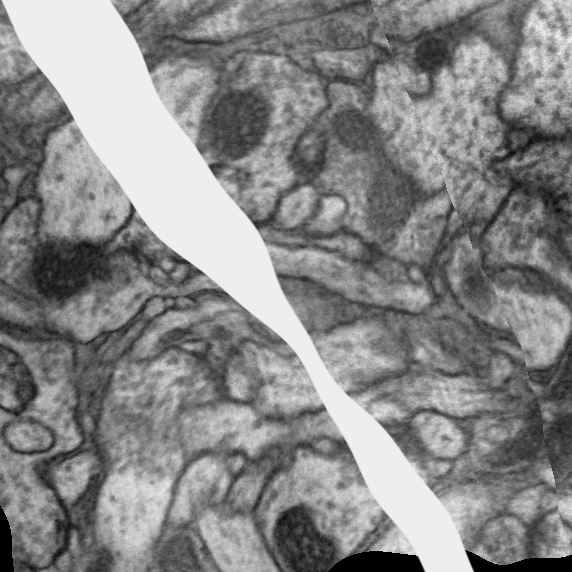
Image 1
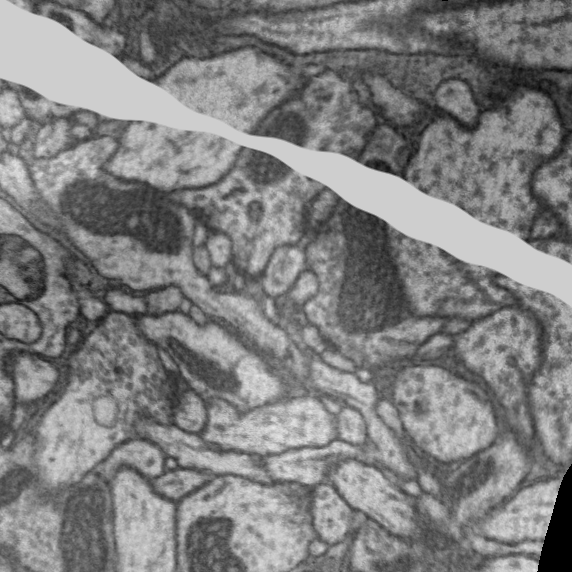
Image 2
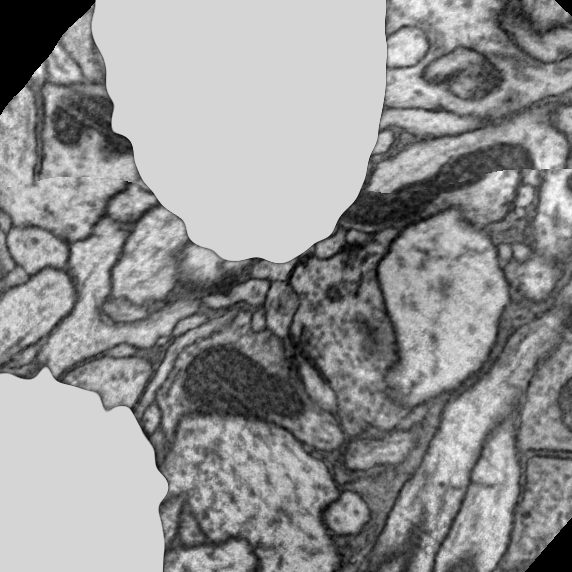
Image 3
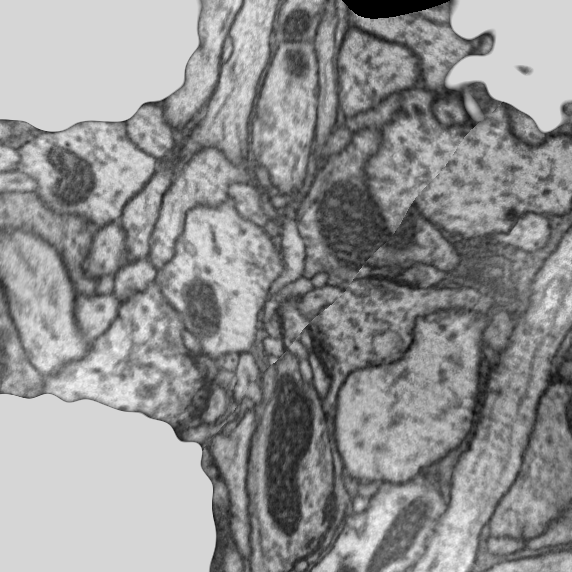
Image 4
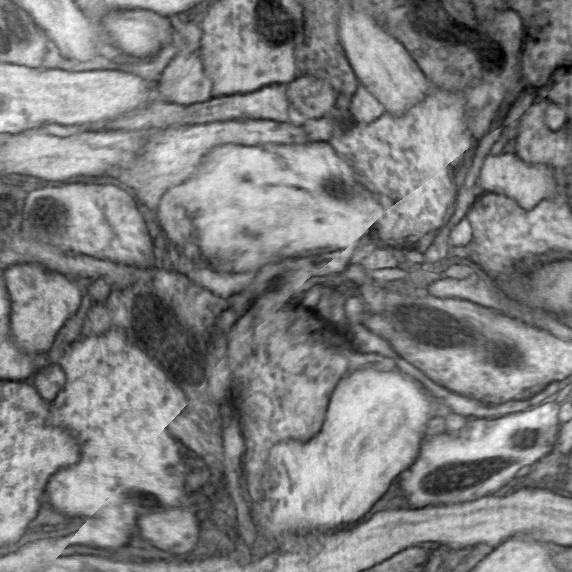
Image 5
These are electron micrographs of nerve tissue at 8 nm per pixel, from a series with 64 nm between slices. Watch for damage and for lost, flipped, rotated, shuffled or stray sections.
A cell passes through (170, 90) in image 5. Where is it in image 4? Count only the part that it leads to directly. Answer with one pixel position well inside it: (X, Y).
(147, 129)

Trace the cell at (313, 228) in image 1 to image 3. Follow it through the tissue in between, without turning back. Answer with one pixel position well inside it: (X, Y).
(258, 324)

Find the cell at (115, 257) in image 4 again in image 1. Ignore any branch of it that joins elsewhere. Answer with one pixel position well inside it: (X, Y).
(244, 491)

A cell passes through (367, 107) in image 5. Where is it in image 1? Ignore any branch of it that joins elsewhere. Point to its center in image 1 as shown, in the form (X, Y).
(205, 481)

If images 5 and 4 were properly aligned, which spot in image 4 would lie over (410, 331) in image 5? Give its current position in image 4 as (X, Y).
(301, 410)

